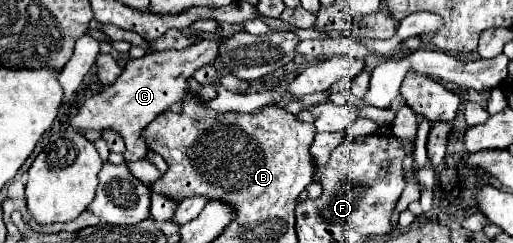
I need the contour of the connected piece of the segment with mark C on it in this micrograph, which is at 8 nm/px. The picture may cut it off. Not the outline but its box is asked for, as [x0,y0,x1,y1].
[71,38,223,162]

